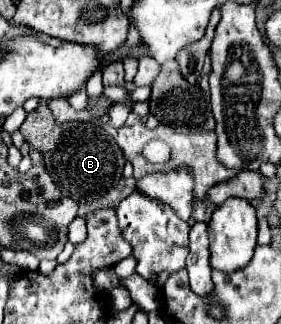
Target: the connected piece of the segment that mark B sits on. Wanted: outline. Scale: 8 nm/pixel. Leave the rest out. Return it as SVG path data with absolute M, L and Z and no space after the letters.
M43 103L37 111L31 111L23 125L21 135L29 145L43 153L47 171L55 179L63 195L89 205L99 201L111 189L115 189L123 177L125 157L119 145L97 125L91 123L57 123L51 109Z

